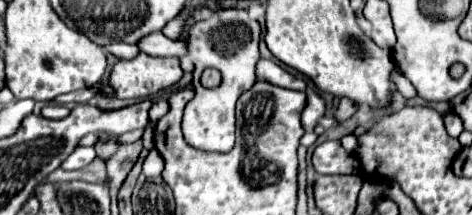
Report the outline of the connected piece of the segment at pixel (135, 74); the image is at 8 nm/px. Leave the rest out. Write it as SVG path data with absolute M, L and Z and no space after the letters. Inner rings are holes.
M140 52L132 60L120 60L110 74L110 86L118 98L146 98L182 78L184 70L176 56L154 58Z

